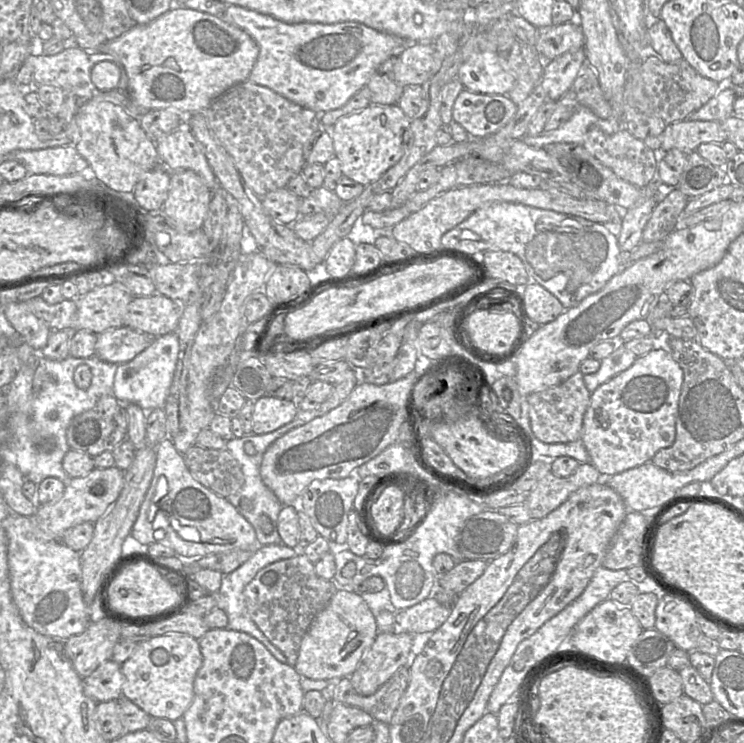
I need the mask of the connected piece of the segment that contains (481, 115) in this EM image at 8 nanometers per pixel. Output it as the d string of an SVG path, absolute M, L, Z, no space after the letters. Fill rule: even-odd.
M463 89L453 105L453 120L472 138L497 132L515 115L517 105L507 94L481 94Z

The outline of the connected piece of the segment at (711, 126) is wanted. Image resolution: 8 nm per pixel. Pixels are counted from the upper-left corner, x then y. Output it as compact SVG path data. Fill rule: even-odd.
M682 120L668 124L661 134L660 153L667 152L671 149L678 149L686 154L696 151L702 143L722 144L728 141L727 132L719 121L689 121Z

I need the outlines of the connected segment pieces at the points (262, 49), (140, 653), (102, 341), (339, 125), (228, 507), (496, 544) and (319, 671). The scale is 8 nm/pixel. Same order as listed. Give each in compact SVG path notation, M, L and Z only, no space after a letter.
M227 5L221 17L244 30L259 47L257 61L247 80L266 86L288 100L313 110L318 115L346 104L356 92L367 85L371 76L385 60L397 55L407 44L410 44L401 38L358 22L290 24L237 5Z
M165 634L153 636L138 643L131 657L122 664L125 682L122 688L122 698L129 699L151 718L165 718L175 721L183 718L194 699L194 682L203 664L199 641L187 634Z
M128 326L108 329L97 334L95 356L116 365L127 363L145 350L151 339Z
M372 104L337 119L330 128L334 156L340 161L342 175L364 186L379 179L404 153L404 134L409 119L398 104Z
M168 436L156 448L156 465L150 487L140 506L131 535L141 544L158 542L172 548L176 556L192 560L208 554L231 550L256 551L258 543L253 526L224 497L221 497L199 483L190 473L183 455L179 453Z
M486 510L467 519L457 535L464 559L492 561L513 546L518 525L495 510Z
M337 590L304 634L294 669L301 677L314 680L335 682L348 678L373 644L377 633L375 615L362 595Z

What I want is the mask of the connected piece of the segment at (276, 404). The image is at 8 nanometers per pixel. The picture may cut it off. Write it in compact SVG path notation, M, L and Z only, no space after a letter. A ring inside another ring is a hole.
M264 395L253 402L252 433L275 431L296 418L297 402Z

